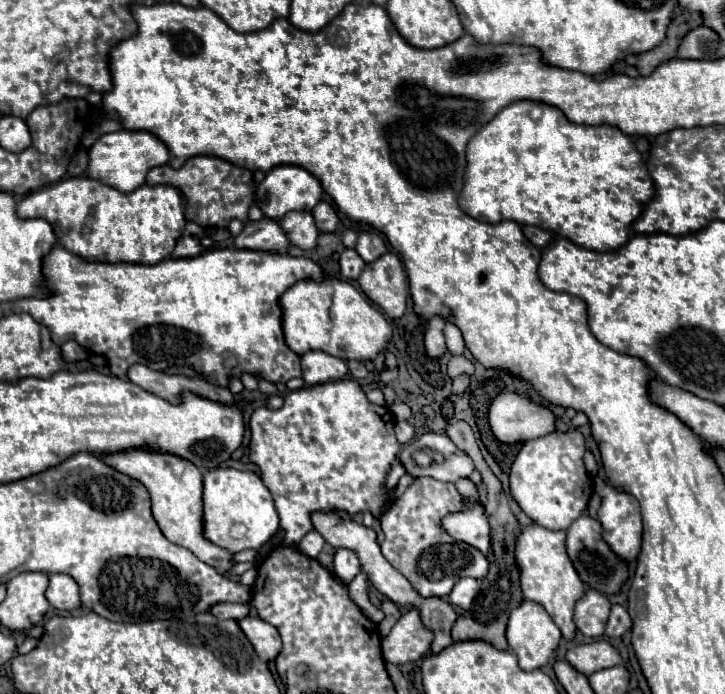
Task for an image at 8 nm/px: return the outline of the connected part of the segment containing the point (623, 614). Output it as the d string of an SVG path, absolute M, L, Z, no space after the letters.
M619 604L611 606L611 616L609 616L609 622L607 622L605 636L609 636L609 638L619 638L619 636L623 636L629 628L631 628L631 616L629 616L629 612L627 612L623 606L619 606Z

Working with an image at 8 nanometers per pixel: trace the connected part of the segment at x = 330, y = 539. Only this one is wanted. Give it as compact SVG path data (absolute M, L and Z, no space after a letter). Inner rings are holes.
M315 512L313 516L313 526L317 532L323 534L325 542L331 544L333 548L347 548L347 550L353 550L357 556L359 556L359 562L361 562L361 570L367 574L367 578L371 580L371 584L381 592L385 594L389 600L393 600L395 604L401 604L401 606L415 606L421 610L421 616L423 616L423 622L427 628L431 628L435 632L435 640L433 640L433 646L431 646L431 652L433 654L439 654L443 648L451 646L451 628L457 620L457 614L453 610L453 606L441 598L423 598L419 596L411 584L405 580L403 574L395 572L395 568L391 568L391 564L383 558L381 554L381 548L377 544L377 534L373 528L365 528L363 524L357 524L353 520L345 520L341 518L339 514L335 512ZM431 610L437 610L441 614L441 618L437 622L431 622Z

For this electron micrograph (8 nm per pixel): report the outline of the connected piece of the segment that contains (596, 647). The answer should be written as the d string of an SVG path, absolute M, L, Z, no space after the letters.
M599 640L599 642L591 642L591 644L581 644L575 646L567 652L567 662L577 668L579 672L583 672L585 676L591 676L593 672L611 668L621 664L621 654L617 648L613 648L609 642Z

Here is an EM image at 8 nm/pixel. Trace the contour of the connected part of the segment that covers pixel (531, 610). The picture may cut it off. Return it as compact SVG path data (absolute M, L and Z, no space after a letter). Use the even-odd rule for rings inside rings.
M525 600L519 604L519 608L511 612L509 624L507 624L507 642L509 642L509 648L517 654L519 666L523 670L529 672L545 666L553 656L555 648L559 646L559 640L561 640L561 630L555 626L555 622L551 620L551 616L545 612L541 604Z

